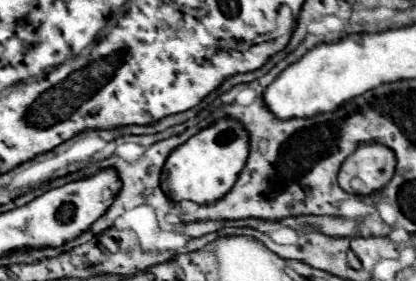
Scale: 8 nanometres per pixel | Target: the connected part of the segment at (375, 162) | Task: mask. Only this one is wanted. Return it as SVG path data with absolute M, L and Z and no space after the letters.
M360 143L340 167L338 183L352 195L370 195L394 175L396 155L382 143Z

